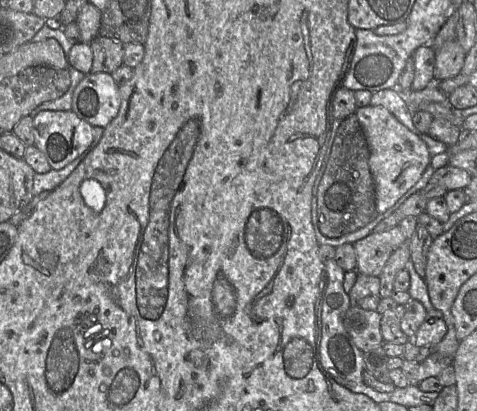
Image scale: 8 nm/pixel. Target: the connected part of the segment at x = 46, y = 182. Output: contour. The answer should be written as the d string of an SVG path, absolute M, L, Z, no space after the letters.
M94 126L94 139L91 145L75 160L60 170L51 169L47 173L36 173L33 178L32 194L38 195L43 191L52 191L61 184L73 170L93 151L99 143L104 128Z

